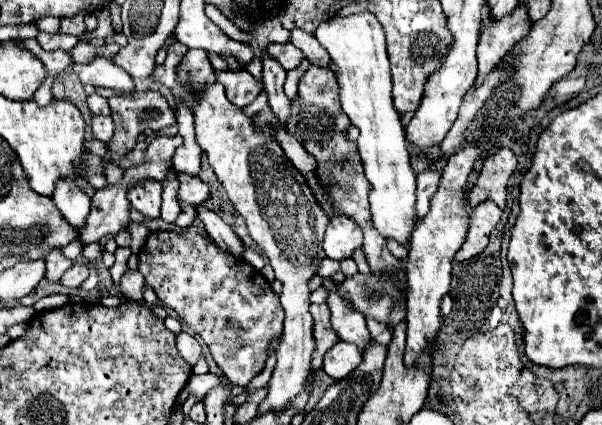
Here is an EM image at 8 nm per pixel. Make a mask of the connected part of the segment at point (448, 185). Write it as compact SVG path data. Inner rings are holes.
M465 142L459 152L455 152L447 166L441 172L441 184L437 192L431 198L431 210L429 214L417 222L413 234L411 234L411 248L409 256L405 260L407 280L409 280L409 292L407 292L407 350L405 350L405 364L413 364L419 354L425 350L427 342L435 338L439 332L439 320L441 310L439 302L447 294L451 284L451 262L457 250L467 240L467 228L469 228L469 190L467 180L473 172L473 166L479 158L479 146L477 142Z

